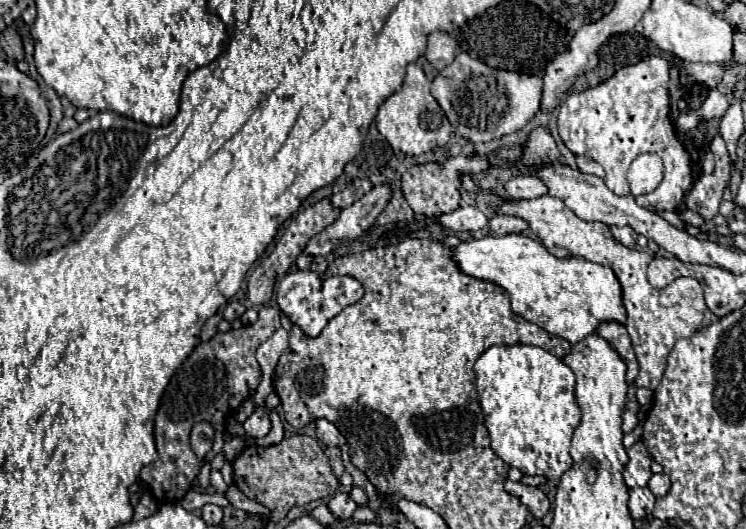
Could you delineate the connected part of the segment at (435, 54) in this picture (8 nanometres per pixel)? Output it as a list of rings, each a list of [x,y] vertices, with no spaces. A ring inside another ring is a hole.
[[[434,31],[428,35],[426,59],[440,71],[454,61],[456,49],[458,49],[458,43],[452,35],[448,35],[444,31]]]

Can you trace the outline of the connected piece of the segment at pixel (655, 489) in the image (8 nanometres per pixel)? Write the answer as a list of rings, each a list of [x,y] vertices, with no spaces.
[[[660,473],[660,475],[652,475],[650,481],[648,481],[648,487],[650,491],[656,495],[656,497],[662,497],[668,493],[670,489],[670,477],[666,473]]]

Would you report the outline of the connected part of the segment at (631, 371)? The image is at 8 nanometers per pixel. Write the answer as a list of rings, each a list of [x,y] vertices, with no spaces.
[[[604,321],[598,327],[598,335],[602,335],[606,341],[610,341],[610,345],[618,351],[618,355],[624,359],[624,363],[628,367],[626,381],[634,383],[640,367],[638,367],[638,361],[636,361],[636,355],[634,355],[634,349],[632,349],[626,327],[622,323],[618,323],[618,321]]]

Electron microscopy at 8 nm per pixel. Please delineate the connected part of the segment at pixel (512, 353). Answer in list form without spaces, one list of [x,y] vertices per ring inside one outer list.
[[[492,345],[474,363],[478,401],[484,411],[484,425],[488,429],[494,453],[510,467],[518,467],[524,475],[546,475],[546,479],[560,479],[570,469],[568,455],[574,429],[580,423],[580,409],[574,399],[574,373],[562,359],[550,355],[542,347],[532,345]]]

